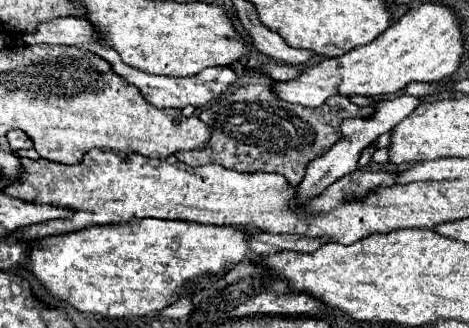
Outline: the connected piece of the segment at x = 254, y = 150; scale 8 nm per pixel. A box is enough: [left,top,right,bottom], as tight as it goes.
[176,85,372,187]

